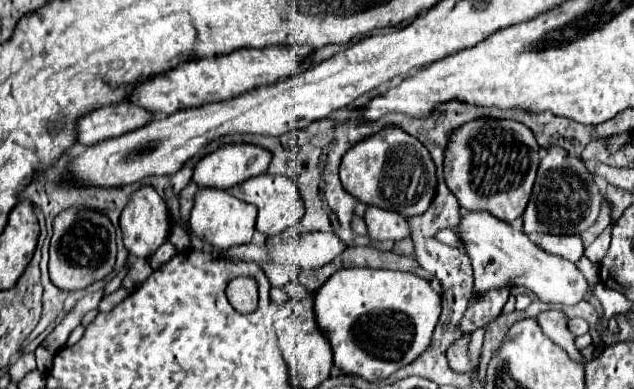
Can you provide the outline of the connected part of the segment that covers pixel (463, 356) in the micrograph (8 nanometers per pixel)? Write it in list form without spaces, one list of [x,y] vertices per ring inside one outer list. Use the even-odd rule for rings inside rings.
[[[461,335],[453,345],[447,349],[447,361],[451,371],[455,373],[471,373],[473,363],[469,357],[469,335]]]

